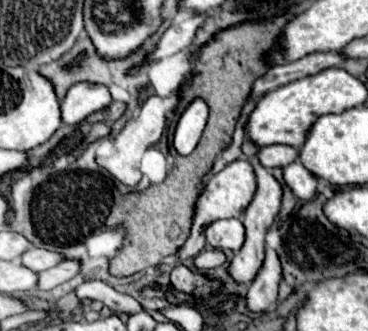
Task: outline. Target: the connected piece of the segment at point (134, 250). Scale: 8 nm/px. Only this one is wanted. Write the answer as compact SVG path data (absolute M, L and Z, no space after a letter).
M280 16L268 24L248 24L248 22L238 24L218 32L214 40L200 50L194 78L184 88L178 106L184 110L194 98L202 98L210 108L206 130L192 154L174 158L174 166L162 184L150 186L144 192L126 194L126 202L122 202L122 222L114 222L114 214L106 218L106 228L126 230L122 246L108 266L108 272L112 276L124 278L142 272L146 268L154 268L160 264L164 256L174 254L186 242L192 226L194 202L202 186L202 176L212 168L214 158L230 144L234 126L238 122L246 98L250 96L254 80L268 70L268 64L264 62L264 54L272 48L274 40L278 38L286 22L288 16Z

